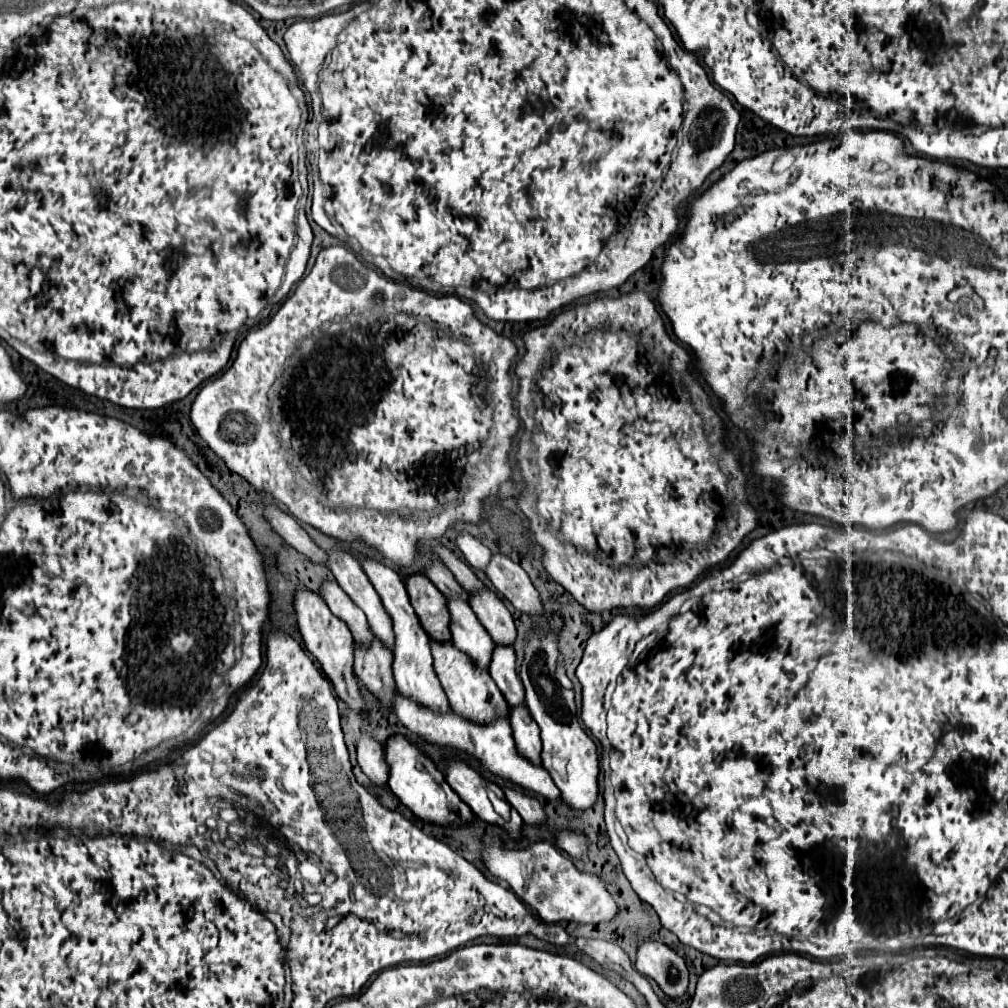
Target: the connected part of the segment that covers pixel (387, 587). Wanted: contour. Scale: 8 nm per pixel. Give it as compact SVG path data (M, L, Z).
M365 557L361 561L361 567L365 571L365 575L369 577L373 589L377 591L377 595L381 597L383 607L387 609L387 613L393 619L393 631L395 631L395 645L393 645L393 677L395 677L395 685L397 689L409 697L415 699L417 703L429 707L429 709L437 709L437 711L447 711L449 709L449 701L439 685L439 679L435 677L433 665L431 665L431 649L429 649L429 635L427 631L421 627L419 617L415 615L411 603L409 603L409 595L405 591L405 585L399 577L397 571L393 571L389 565L377 561L375 557Z

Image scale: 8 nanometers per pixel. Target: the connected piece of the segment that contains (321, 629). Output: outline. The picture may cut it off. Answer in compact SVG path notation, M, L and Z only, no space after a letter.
M299 587L295 591L295 613L297 613L297 623L299 623L299 633L303 637L303 643L307 651L321 663L321 669L333 683L335 693L351 709L363 709L365 703L363 703L363 697L359 693L359 687L353 675L353 637L347 625L343 625L343 621L339 621L339 617L335 617L327 609L325 601L307 587Z

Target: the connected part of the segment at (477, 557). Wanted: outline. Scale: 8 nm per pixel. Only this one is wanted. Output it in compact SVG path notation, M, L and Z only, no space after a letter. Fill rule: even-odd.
M469 533L457 535L455 545L461 549L461 553L465 555L465 561L467 561L471 567L485 569L485 565L487 565L489 559L491 559L491 551L489 551L479 539L475 539L475 537L469 535Z

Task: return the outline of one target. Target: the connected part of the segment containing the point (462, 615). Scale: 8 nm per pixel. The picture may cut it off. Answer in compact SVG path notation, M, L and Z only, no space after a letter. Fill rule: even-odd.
M451 593L451 597L447 597L447 609L451 615L449 629L455 645L481 667L487 667L491 661L493 641L487 629L483 629L481 621L475 617L471 605L459 593Z

